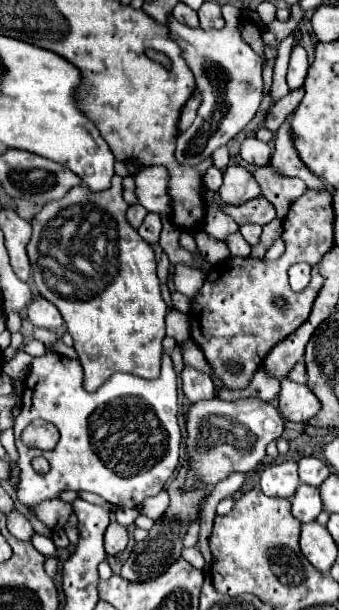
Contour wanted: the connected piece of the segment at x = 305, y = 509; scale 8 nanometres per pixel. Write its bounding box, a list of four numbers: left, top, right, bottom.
[291,485,323,523]

